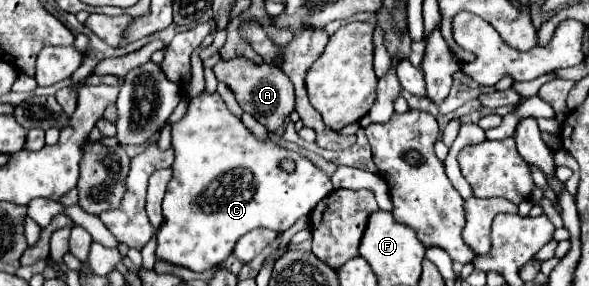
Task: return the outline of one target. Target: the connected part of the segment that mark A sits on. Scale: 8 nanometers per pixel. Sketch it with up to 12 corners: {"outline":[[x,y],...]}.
{"outline":[[236,55],[212,71],[268,131],[294,111],[282,69]]}

